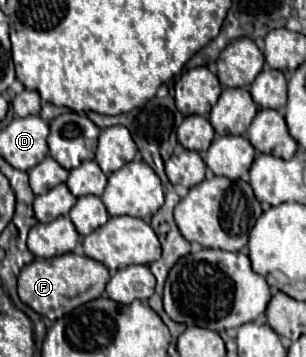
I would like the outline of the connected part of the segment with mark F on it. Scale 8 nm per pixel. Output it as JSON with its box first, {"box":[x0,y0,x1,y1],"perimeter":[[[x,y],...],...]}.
{"box":[18,253,110,321],"perimeter":[[[64,253],[52,259],[34,259],[30,265],[24,265],[22,273],[18,275],[18,295],[36,313],[48,317],[50,321],[56,321],[78,305],[102,297],[108,281],[110,273],[100,261],[94,261],[86,255]]]}

